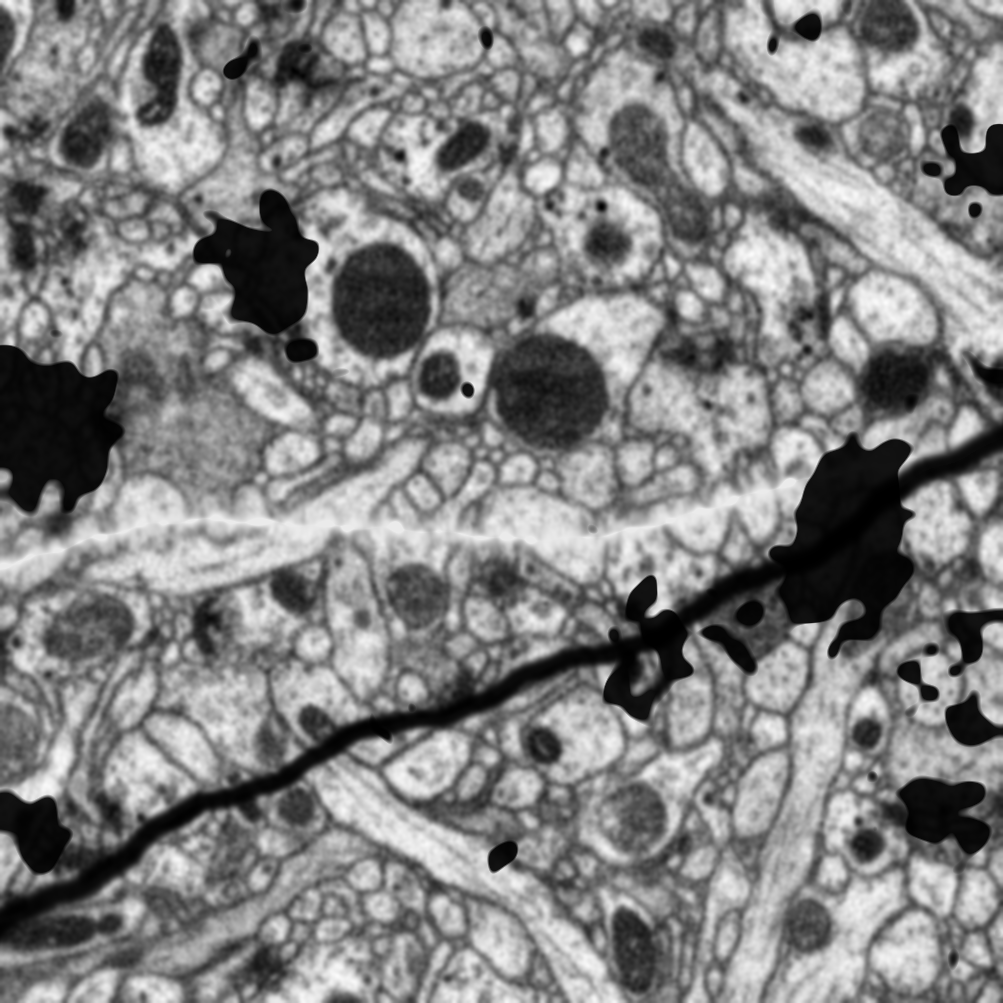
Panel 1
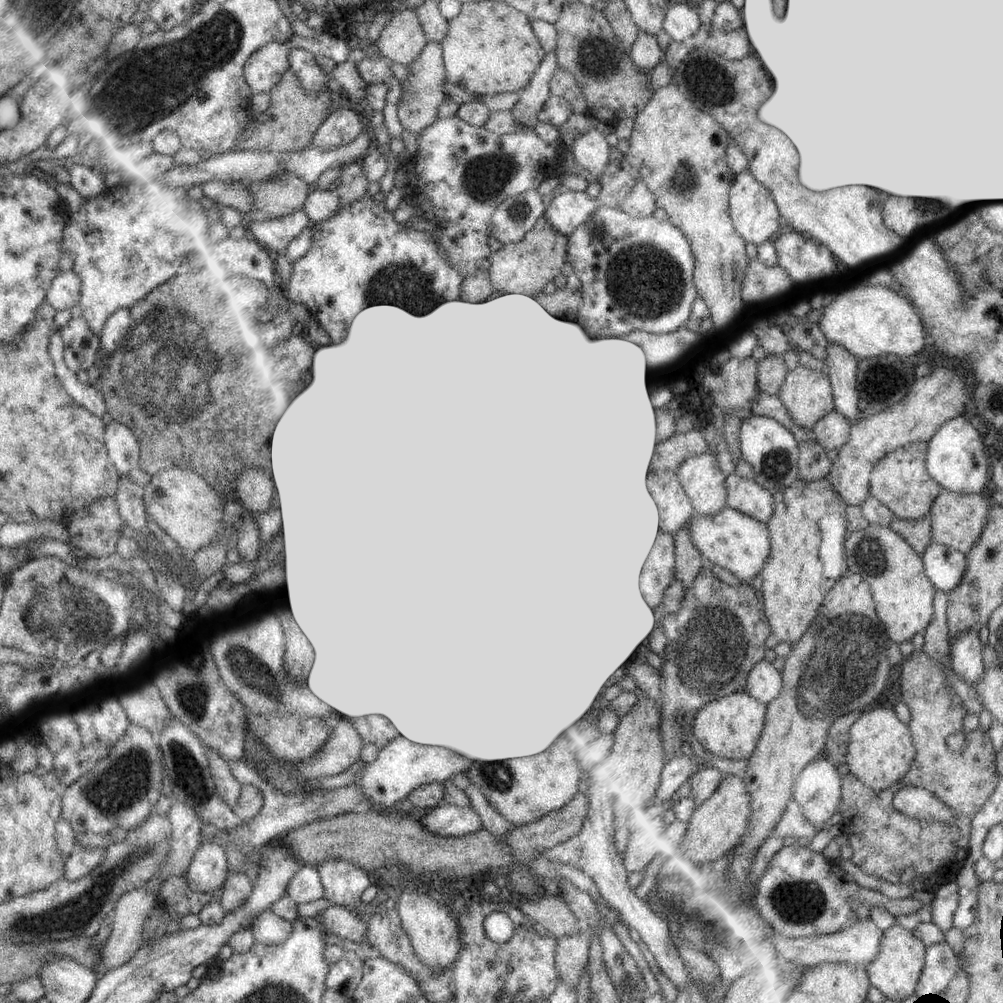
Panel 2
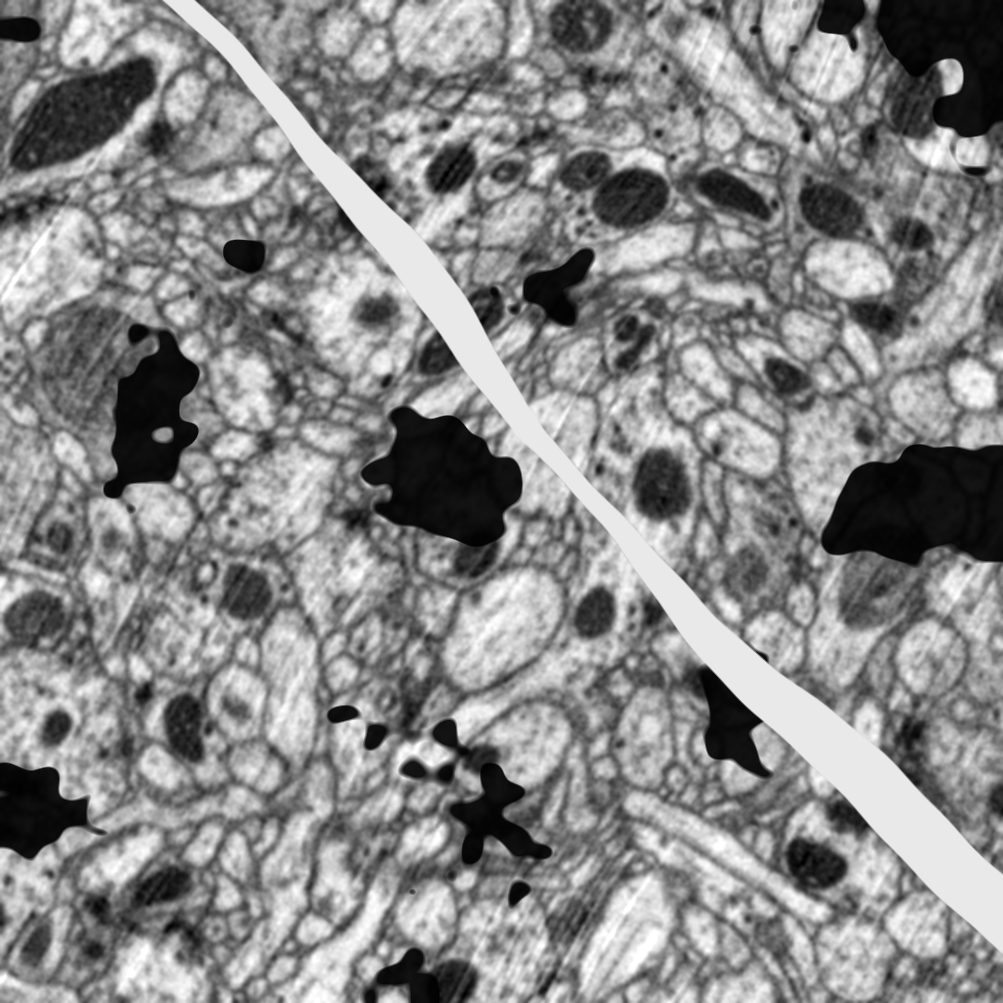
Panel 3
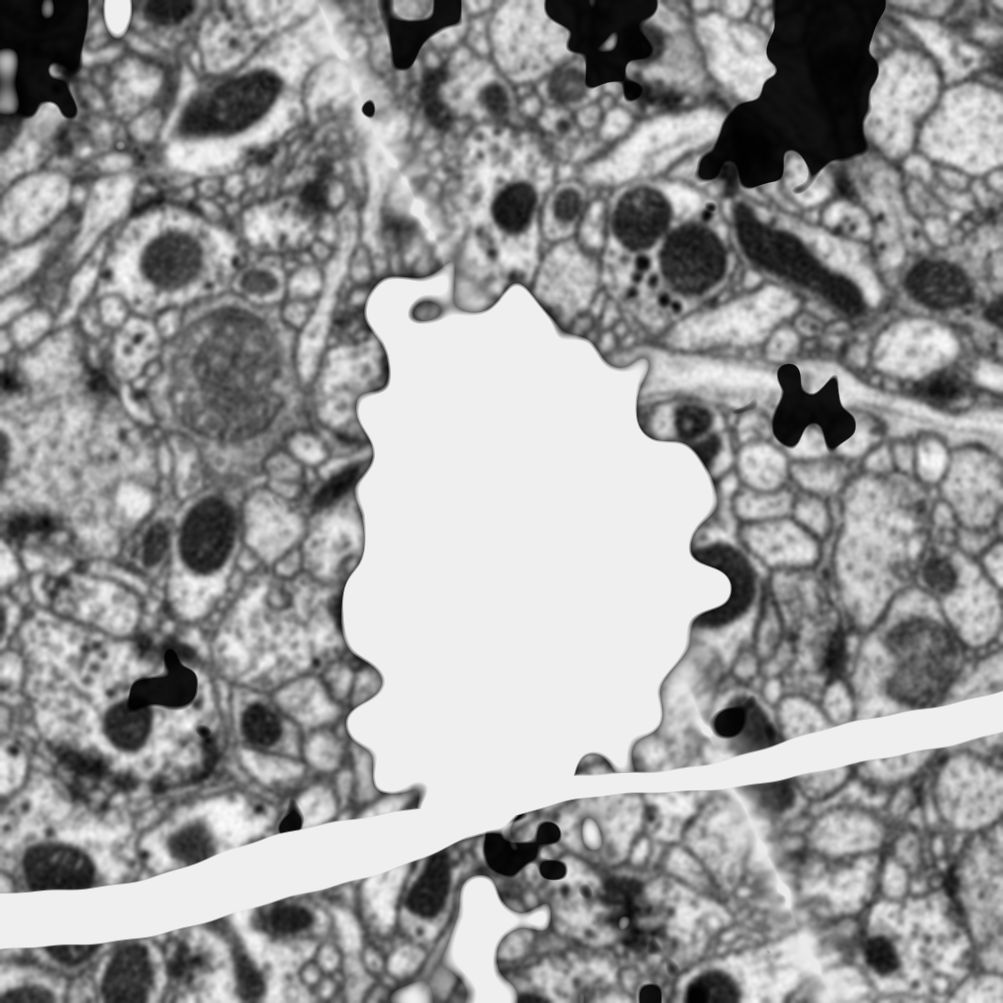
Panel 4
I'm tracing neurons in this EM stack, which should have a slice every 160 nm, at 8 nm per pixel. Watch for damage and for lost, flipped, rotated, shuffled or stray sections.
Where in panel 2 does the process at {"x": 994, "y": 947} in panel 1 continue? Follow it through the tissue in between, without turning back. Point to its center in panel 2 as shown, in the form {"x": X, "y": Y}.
{"x": 940, "y": 961}

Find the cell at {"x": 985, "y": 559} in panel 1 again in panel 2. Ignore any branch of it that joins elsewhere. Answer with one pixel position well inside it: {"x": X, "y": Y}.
{"x": 966, "y": 662}

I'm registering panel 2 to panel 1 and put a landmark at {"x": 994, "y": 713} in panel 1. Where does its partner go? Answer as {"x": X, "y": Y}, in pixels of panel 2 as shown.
{"x": 942, "y": 783}

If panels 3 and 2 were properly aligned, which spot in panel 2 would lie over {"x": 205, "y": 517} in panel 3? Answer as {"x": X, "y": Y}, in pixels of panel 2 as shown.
{"x": 256, "y": 541}

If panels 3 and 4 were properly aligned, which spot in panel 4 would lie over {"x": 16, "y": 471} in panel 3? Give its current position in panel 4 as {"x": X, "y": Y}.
{"x": 121, "y": 468}

